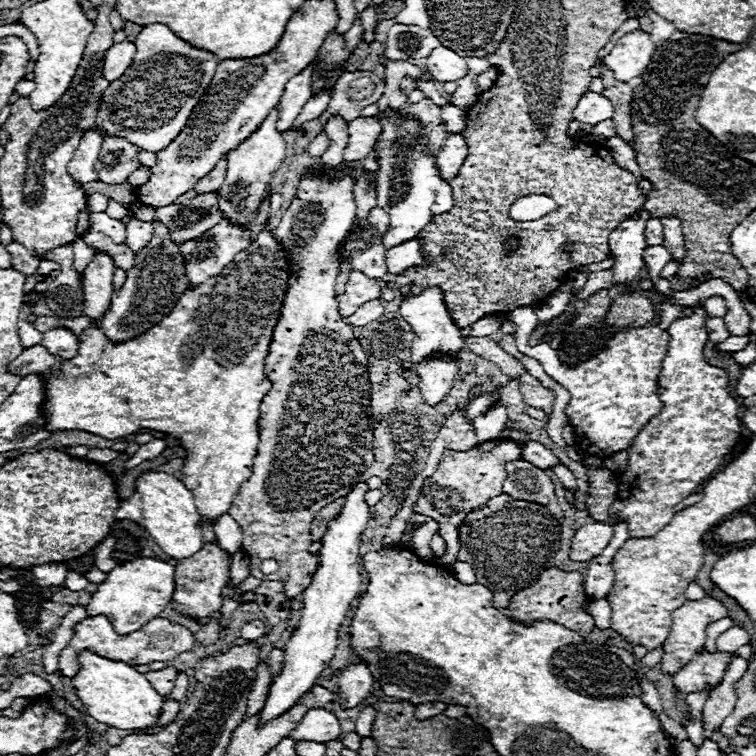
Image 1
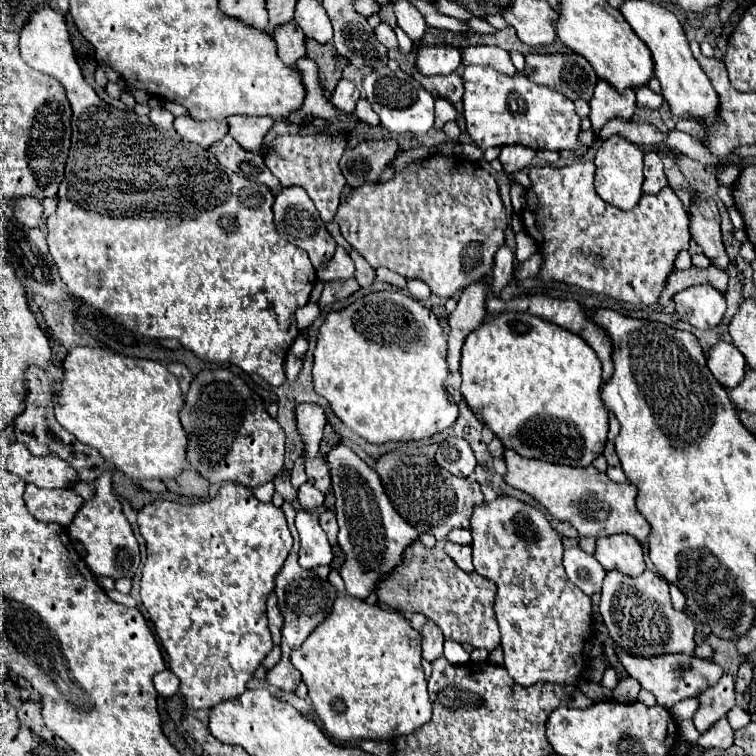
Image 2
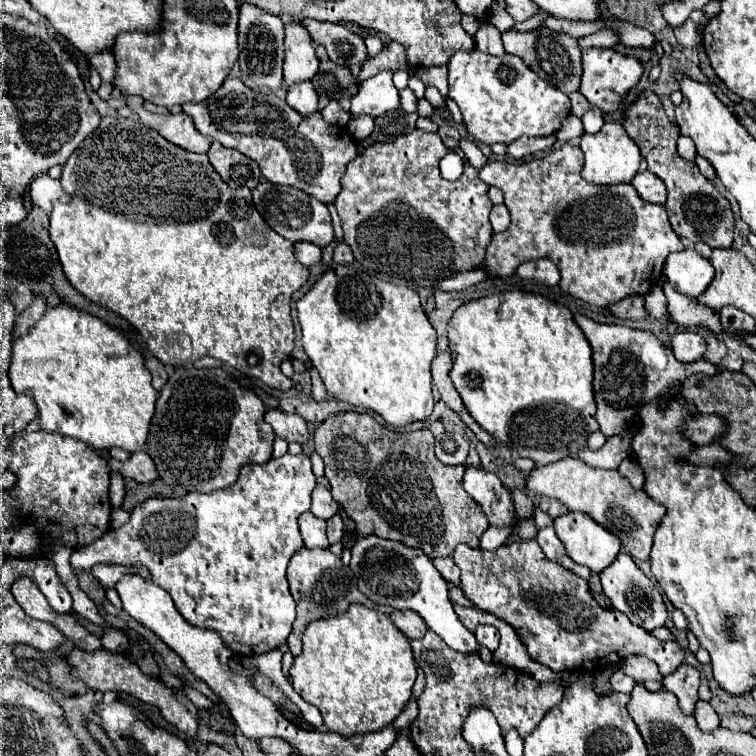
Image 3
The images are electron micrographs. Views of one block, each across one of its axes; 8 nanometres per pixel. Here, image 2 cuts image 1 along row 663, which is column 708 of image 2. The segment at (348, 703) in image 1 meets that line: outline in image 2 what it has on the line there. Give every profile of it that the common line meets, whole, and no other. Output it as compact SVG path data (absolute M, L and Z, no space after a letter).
M718 342L708 354L708 368L726 390L732 390L740 380L744 380L746 360L734 344Z

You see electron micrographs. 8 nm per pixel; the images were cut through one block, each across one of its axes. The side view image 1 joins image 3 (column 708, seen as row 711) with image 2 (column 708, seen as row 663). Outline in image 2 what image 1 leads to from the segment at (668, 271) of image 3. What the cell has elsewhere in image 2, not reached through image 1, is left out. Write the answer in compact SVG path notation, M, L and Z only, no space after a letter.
M710 284L690 286L674 296L676 312L682 322L696 326L698 330L710 330L722 324L726 314L726 300L720 290Z

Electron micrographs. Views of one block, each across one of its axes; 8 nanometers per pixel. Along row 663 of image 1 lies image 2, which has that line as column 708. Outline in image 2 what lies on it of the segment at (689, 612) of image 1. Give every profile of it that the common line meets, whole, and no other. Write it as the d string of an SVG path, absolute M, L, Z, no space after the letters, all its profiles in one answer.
M616 648L616 654L618 654L620 662L624 664L626 672L632 678L636 678L644 690L652 692L656 696L658 704L668 708L668 710L684 698L698 696L704 688L710 688L712 684L716 684L720 680L720 676L724 674L724 670L718 664L714 664L710 660L696 658L696 656L686 656L686 654L664 654L664 656L656 656L656 658L634 658L630 654L620 652L618 648Z

